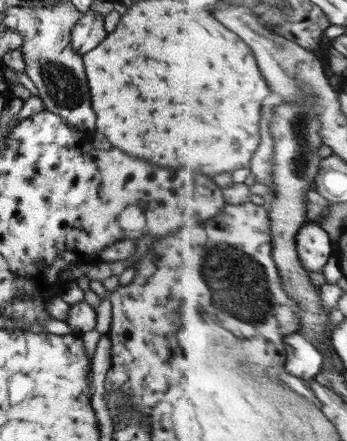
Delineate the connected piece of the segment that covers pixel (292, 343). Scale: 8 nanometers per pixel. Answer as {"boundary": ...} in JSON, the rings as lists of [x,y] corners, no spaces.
{"boundary":[[[302,332],[288,333],[285,338],[285,355],[288,372],[307,381],[316,378],[324,365],[319,348]]]}

